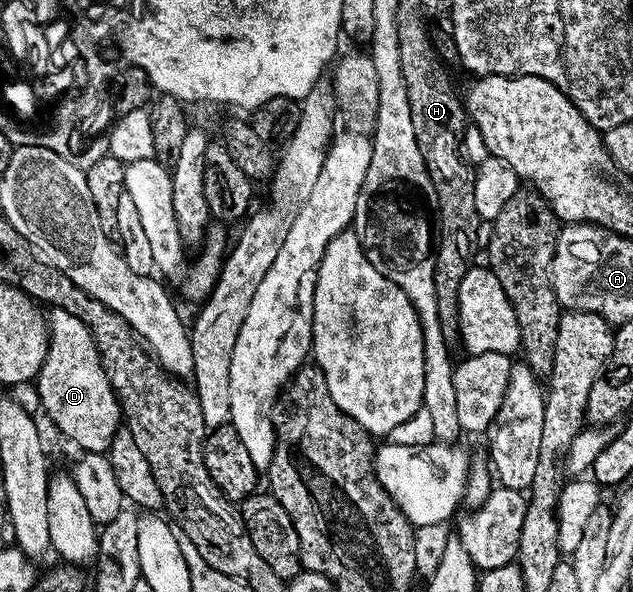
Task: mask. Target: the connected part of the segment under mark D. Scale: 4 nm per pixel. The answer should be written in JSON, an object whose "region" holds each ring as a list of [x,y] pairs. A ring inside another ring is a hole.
{"region":[[[50,308],[47,324],[49,350],[35,378],[37,397],[41,400],[46,415],[53,420],[54,427],[63,436],[70,437],[78,445],[78,450],[105,453],[113,442],[113,436],[122,428],[123,414],[121,402],[117,400],[101,365],[97,345],[93,342],[88,327],[79,323],[75,315],[67,315],[67,311]]]}

